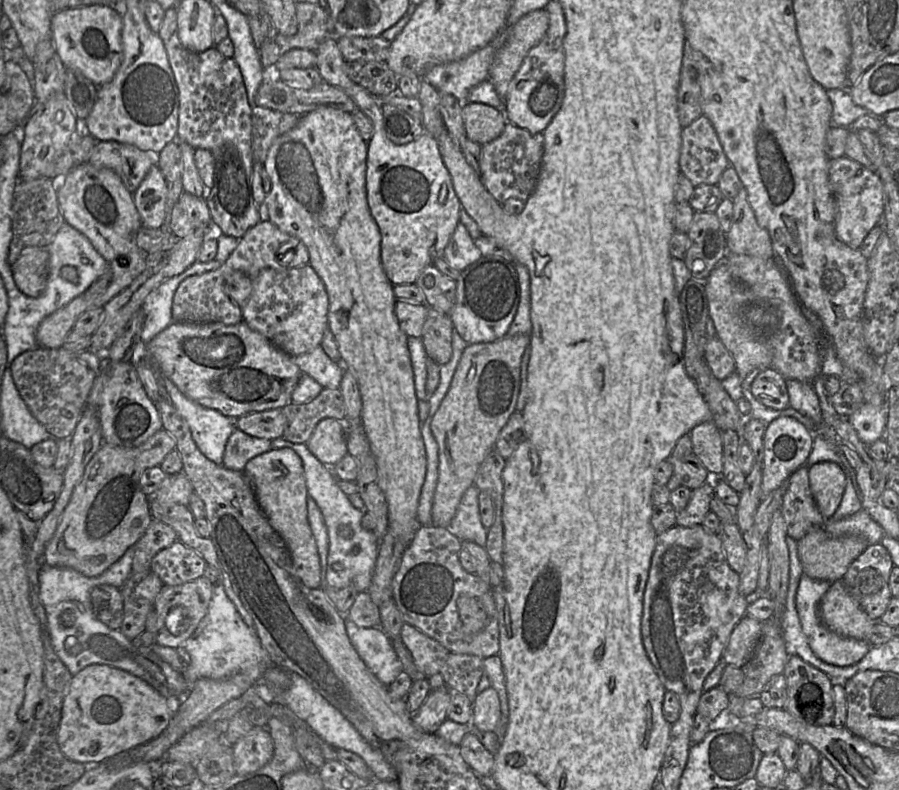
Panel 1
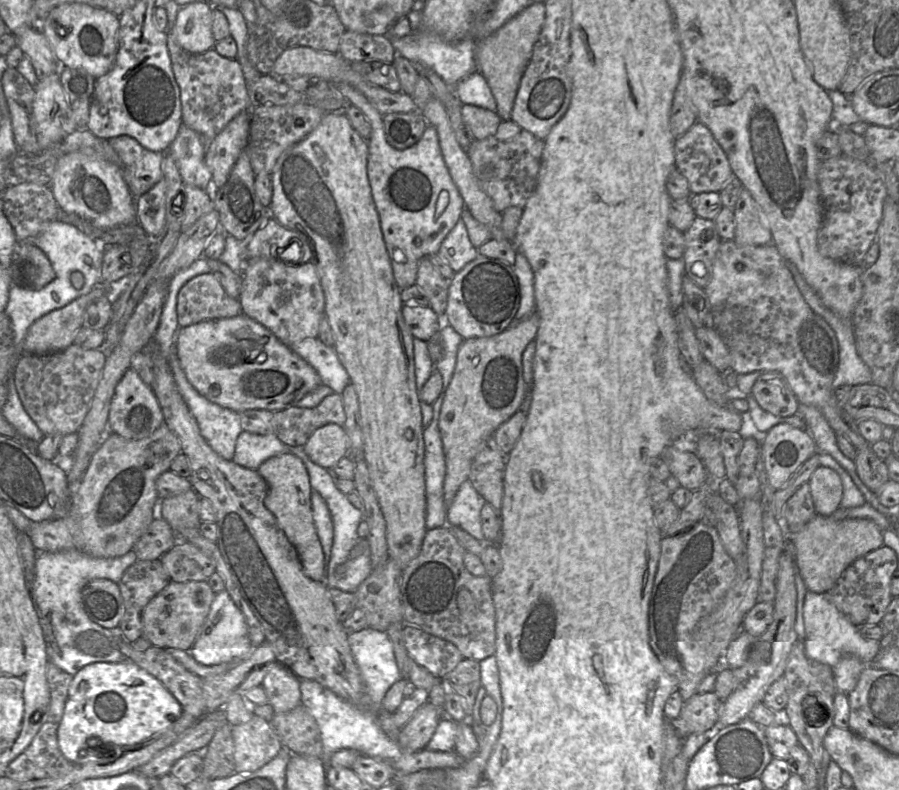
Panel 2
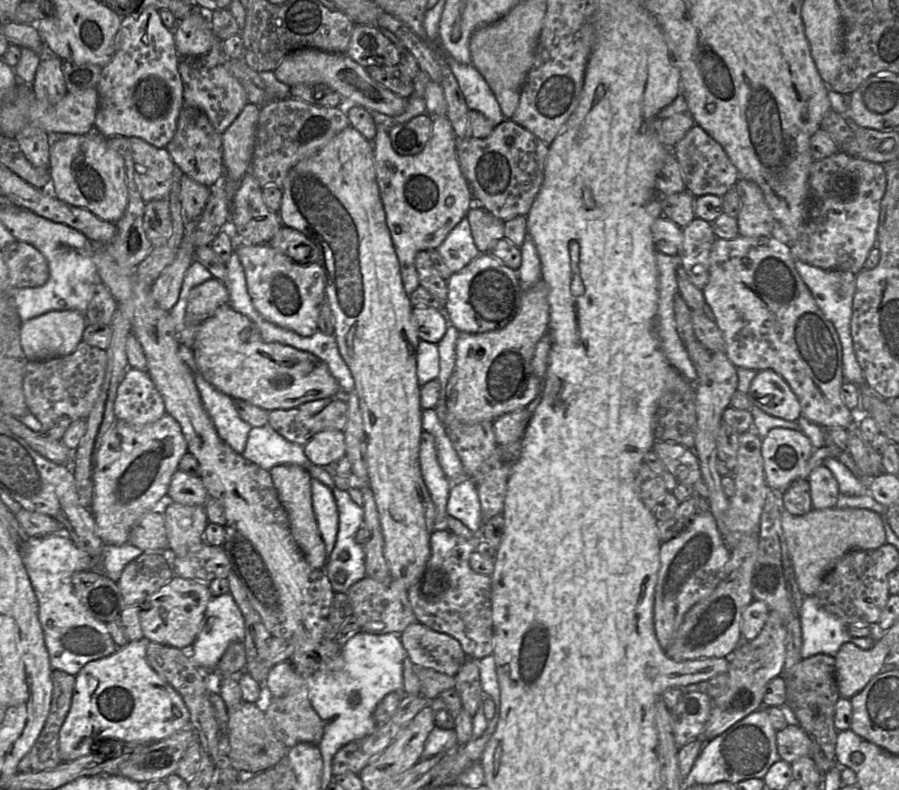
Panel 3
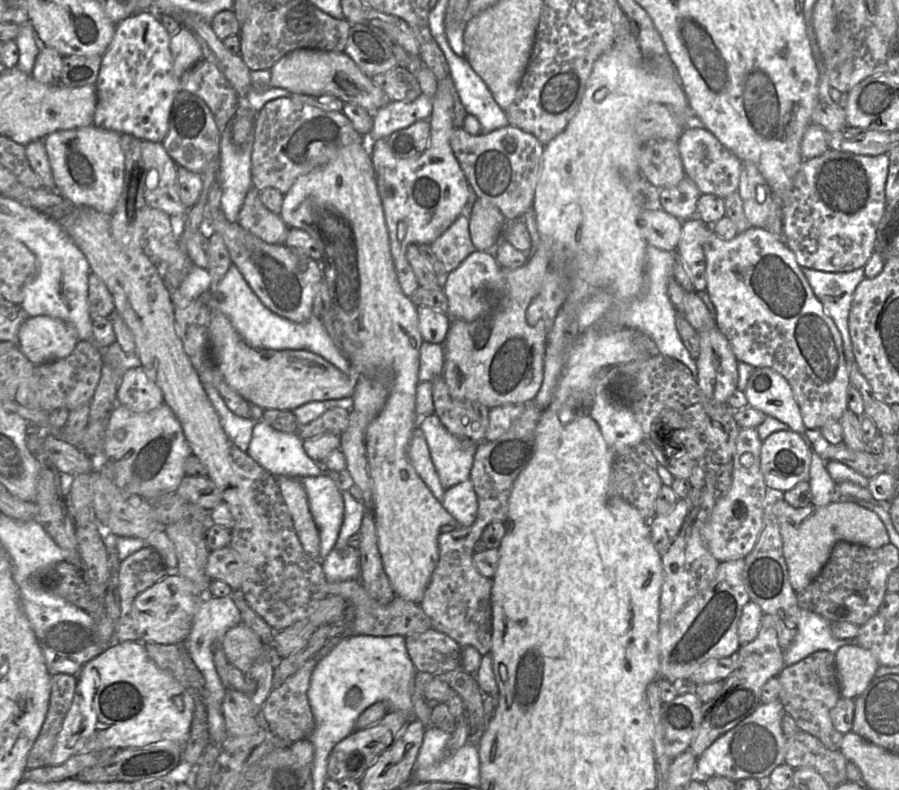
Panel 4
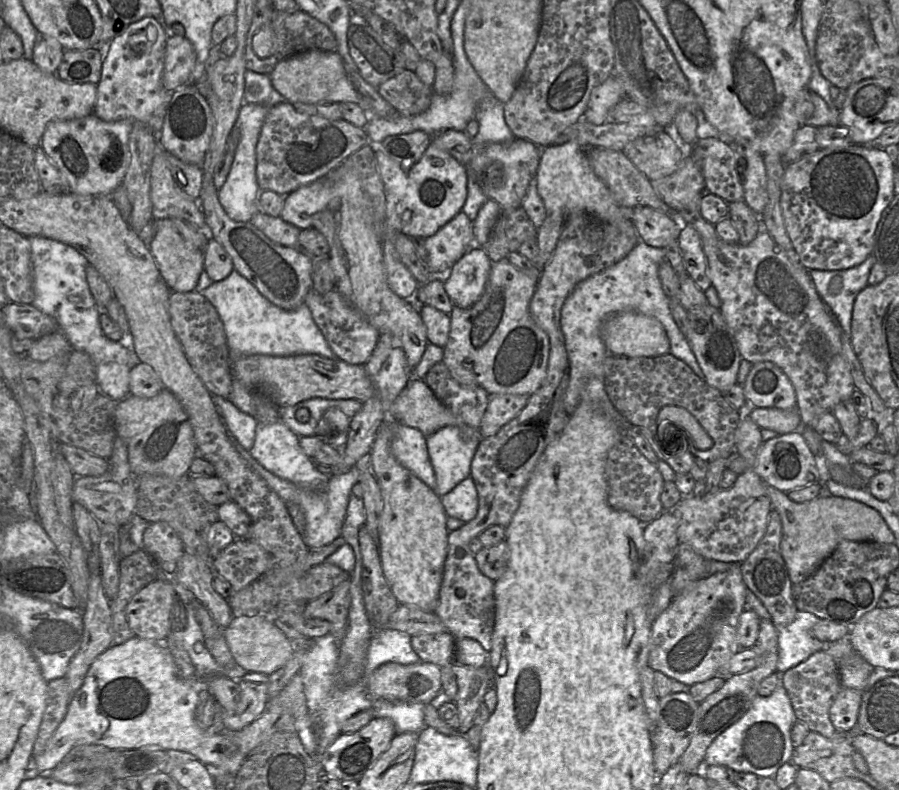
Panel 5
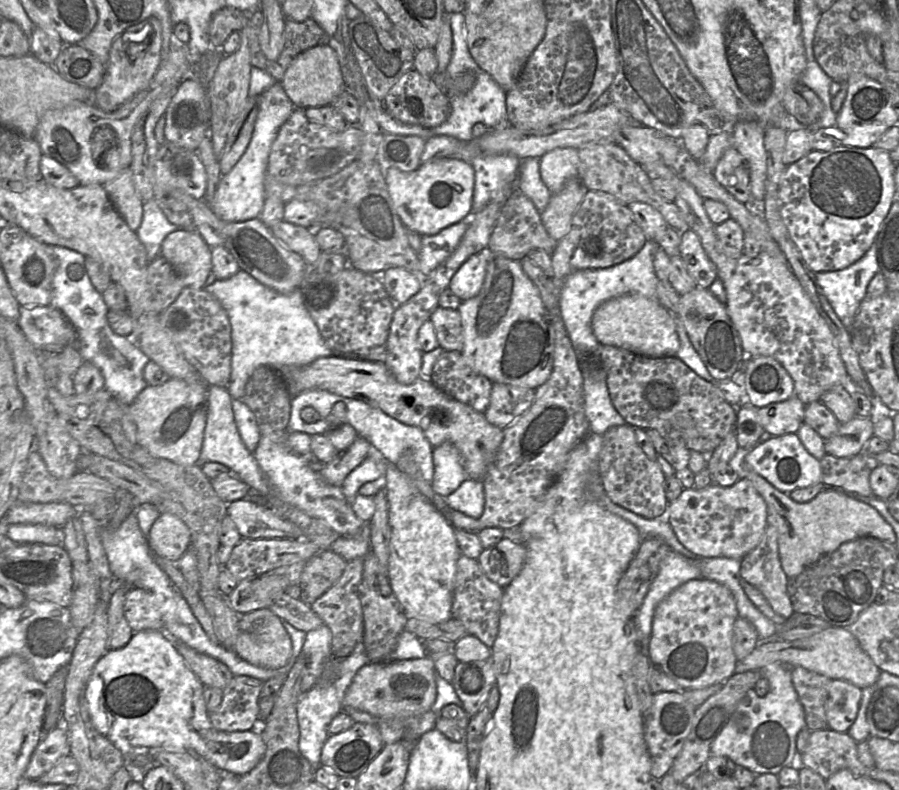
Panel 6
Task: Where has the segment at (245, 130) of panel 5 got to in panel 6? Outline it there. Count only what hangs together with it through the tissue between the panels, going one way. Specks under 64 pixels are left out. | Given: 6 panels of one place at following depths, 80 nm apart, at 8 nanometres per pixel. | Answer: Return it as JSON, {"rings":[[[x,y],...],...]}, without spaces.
{"rings":[[[280,83],[272,85],[257,97],[256,102],[258,115],[250,143],[235,166],[222,176],[209,203],[215,215],[224,222],[244,222],[260,217],[265,200],[264,180],[272,143],[281,125],[287,121],[295,109],[300,109],[292,104]]]}

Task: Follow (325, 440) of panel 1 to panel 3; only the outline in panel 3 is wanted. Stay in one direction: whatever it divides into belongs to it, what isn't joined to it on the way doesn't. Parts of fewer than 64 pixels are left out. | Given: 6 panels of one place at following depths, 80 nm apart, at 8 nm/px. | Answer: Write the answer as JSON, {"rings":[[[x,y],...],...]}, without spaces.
{"rings":[[[320,431],[303,445],[303,449],[312,464],[328,466],[346,454],[344,431]]]}

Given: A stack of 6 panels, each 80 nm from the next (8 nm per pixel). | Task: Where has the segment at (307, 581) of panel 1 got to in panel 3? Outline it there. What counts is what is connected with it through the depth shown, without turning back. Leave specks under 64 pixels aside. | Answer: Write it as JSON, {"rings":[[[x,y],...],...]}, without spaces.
{"rings":[[[279,464],[269,470],[279,501],[287,512],[291,534],[307,563],[315,569],[324,567],[325,545],[312,507],[311,476],[296,464]]]}

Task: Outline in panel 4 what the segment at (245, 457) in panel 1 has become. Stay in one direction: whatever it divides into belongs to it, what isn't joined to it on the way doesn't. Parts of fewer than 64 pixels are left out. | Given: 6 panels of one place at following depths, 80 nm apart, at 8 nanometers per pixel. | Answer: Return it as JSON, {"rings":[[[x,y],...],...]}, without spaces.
{"rings":[[[264,421],[255,422],[245,453],[274,476],[301,479],[321,474],[317,463],[304,451],[298,435],[276,430]]]}

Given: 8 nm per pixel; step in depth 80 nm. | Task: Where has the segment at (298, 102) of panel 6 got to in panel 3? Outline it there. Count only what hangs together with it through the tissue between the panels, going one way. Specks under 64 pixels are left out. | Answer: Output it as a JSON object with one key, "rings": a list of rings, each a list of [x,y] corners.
{"rings":[[[300,48],[286,54],[273,72],[278,81],[288,86],[302,83],[323,83],[336,91],[343,101],[361,106],[372,113],[396,116],[403,113],[407,106],[407,99],[372,80],[366,68],[345,53]]]}

